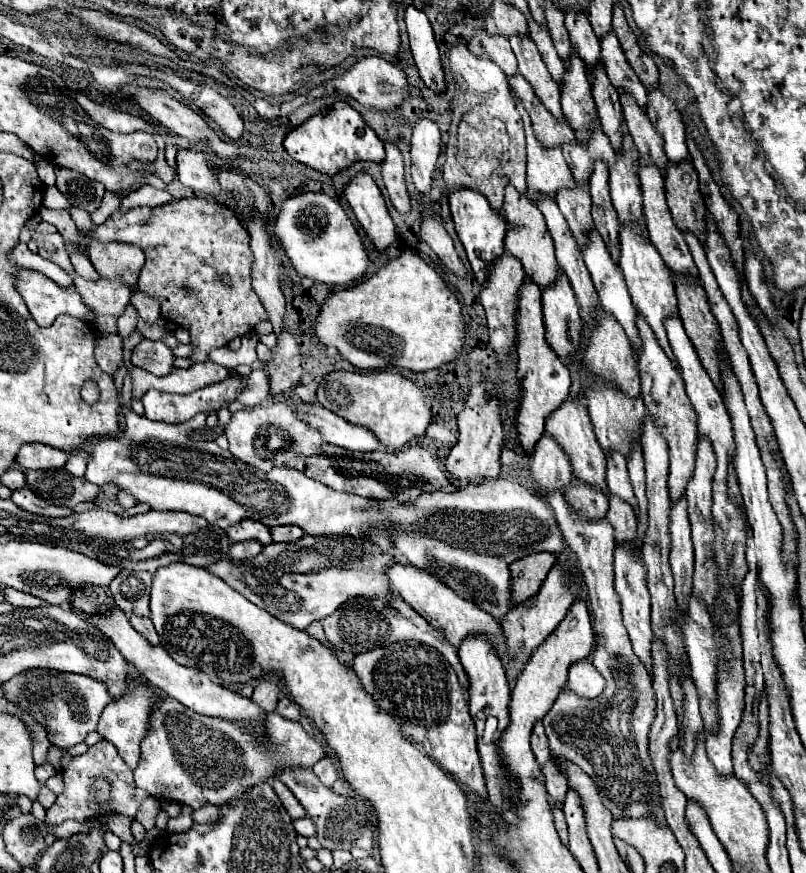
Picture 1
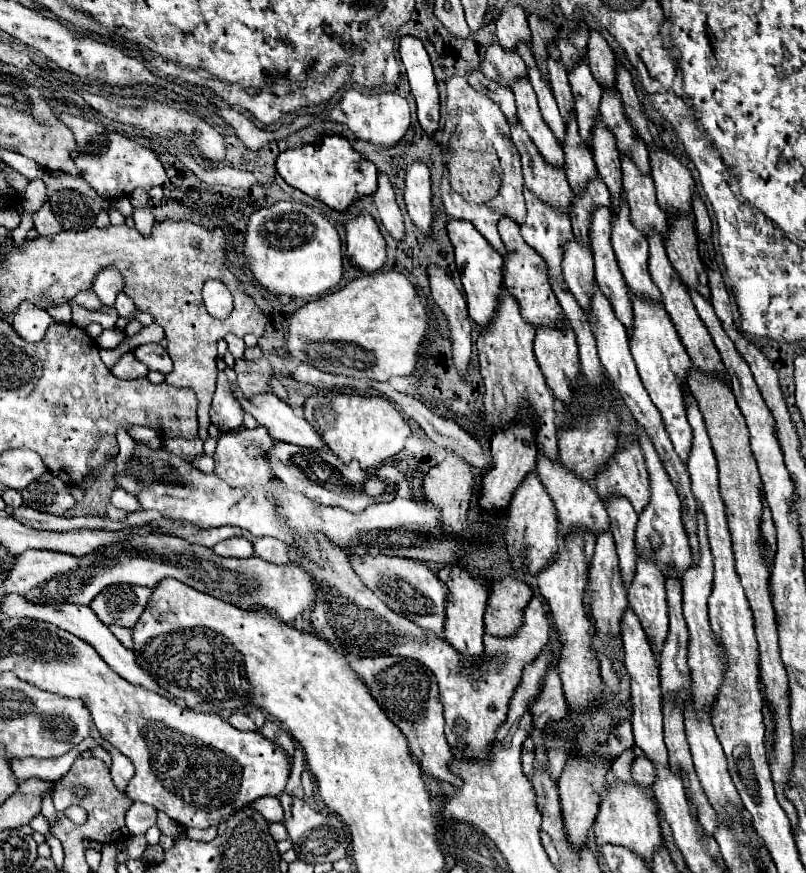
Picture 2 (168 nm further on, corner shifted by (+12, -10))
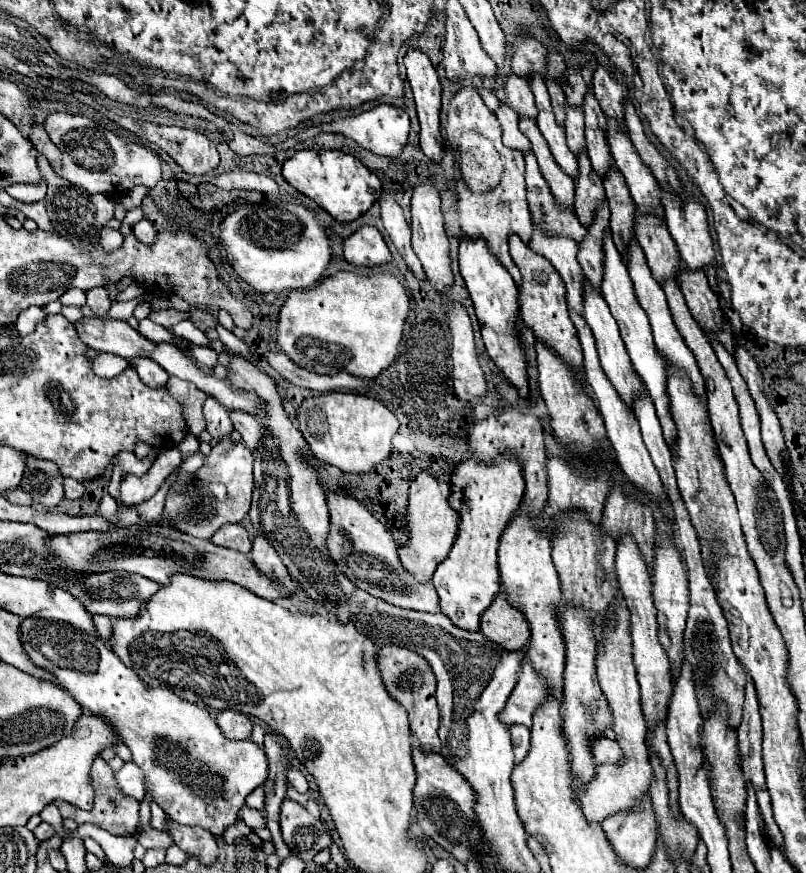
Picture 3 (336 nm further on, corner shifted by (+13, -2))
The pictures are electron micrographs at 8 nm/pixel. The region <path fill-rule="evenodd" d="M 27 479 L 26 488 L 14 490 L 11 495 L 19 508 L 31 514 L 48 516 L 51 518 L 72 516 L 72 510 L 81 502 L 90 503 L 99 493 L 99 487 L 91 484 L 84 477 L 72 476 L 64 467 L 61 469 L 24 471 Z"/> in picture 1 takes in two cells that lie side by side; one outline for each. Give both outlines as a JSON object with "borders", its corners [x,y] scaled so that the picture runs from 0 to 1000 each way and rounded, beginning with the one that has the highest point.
{"borders":[[[[76,537],[30,540],[32,558],[45,568],[67,580],[91,583],[100,575],[112,576],[123,565],[123,558],[104,546],[89,545]]],[[[35,558],[17,561],[12,572],[27,584],[50,591],[73,593],[89,591],[92,588],[88,582],[60,577],[57,573],[52,573],[48,568],[45,568]]]]}

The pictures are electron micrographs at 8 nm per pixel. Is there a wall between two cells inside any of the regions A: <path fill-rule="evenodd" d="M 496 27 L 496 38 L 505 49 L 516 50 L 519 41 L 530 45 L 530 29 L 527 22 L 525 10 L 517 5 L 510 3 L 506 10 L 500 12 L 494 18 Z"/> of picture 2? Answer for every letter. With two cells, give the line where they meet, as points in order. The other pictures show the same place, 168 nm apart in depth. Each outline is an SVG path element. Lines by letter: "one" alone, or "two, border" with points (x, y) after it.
A: one

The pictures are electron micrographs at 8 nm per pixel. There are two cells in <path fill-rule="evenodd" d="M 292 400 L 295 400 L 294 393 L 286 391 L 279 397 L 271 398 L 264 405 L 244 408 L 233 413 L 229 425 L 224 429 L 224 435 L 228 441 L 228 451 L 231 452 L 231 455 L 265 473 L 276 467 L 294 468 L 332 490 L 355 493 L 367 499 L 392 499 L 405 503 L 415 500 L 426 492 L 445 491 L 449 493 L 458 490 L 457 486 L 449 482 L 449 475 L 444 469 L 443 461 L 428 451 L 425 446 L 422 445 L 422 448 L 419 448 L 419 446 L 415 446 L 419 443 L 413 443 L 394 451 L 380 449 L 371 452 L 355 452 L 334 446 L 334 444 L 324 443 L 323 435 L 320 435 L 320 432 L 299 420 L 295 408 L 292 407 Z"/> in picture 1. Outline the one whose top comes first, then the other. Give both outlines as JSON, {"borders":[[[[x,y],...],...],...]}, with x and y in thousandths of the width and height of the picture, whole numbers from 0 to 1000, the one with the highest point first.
{"borders":[[[[355,448],[328,464],[289,473],[284,487],[278,491],[287,521],[329,542],[342,535],[365,536],[377,541],[380,525],[396,522],[402,505],[397,495],[371,481],[366,467],[362,466],[362,458],[366,458],[365,450]]],[[[401,507],[396,522],[380,525],[377,543],[416,562],[440,565],[455,572],[494,573],[496,576],[510,575],[529,564],[552,562],[557,565],[568,561],[567,557],[557,552],[557,544],[551,537],[550,528],[531,517],[527,511],[524,510],[524,513],[515,511],[519,509],[512,507],[509,511],[500,512],[500,514],[489,517],[471,514],[460,518],[440,518],[422,513],[422,511],[414,511],[414,509]]]]}

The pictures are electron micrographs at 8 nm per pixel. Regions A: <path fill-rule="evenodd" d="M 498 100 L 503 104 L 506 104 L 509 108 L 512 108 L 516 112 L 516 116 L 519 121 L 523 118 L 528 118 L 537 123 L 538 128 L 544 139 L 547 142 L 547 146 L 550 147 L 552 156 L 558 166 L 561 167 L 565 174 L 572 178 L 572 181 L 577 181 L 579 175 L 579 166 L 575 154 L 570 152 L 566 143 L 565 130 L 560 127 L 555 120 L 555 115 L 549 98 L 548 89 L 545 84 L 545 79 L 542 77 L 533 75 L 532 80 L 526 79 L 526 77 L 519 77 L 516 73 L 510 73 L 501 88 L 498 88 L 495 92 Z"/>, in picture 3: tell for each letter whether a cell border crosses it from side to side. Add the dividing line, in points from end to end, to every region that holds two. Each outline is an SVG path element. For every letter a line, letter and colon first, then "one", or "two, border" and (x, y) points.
A: two, border (529, 80), (529, 88), (534, 96), (534, 102), (538, 110), (535, 121)

